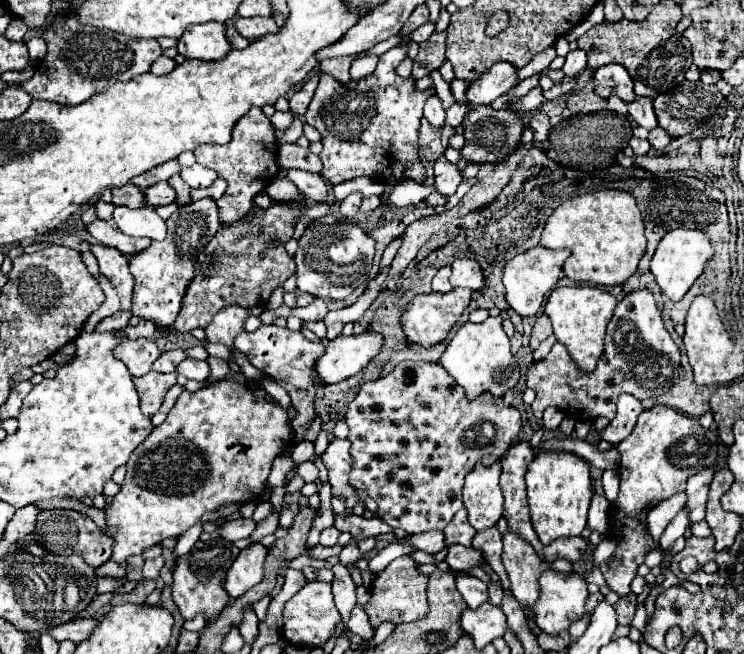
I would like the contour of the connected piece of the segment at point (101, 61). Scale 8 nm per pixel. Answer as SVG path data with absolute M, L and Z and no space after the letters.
M61 14L53 18L51 26L47 26L43 40L47 40L49 52L39 64L37 74L33 74L31 80L21 82L21 86L27 94L31 94L31 98L57 102L63 106L77 106L115 82L127 82L137 74L149 72L151 64L163 54L157 40L127 38L111 30L83 26L75 18L65 18Z

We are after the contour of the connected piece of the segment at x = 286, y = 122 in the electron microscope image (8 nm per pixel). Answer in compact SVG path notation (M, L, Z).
M275 112L275 114L271 116L271 124L273 124L277 130L285 130L285 128L291 126L293 118L295 118L295 116L293 116L291 112Z

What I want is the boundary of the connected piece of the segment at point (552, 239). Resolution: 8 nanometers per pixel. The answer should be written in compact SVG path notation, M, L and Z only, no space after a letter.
M595 190L563 202L549 216L541 246L551 250L569 248L571 256L565 260L563 272L575 280L591 286L619 286L637 270L645 254L643 218L635 198L623 190Z

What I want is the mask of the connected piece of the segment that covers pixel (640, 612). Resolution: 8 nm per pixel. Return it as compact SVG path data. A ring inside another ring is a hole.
M641 603L636 607L635 616L631 622L631 626L637 628L641 633L643 633L646 621L647 621L646 608L644 603Z

